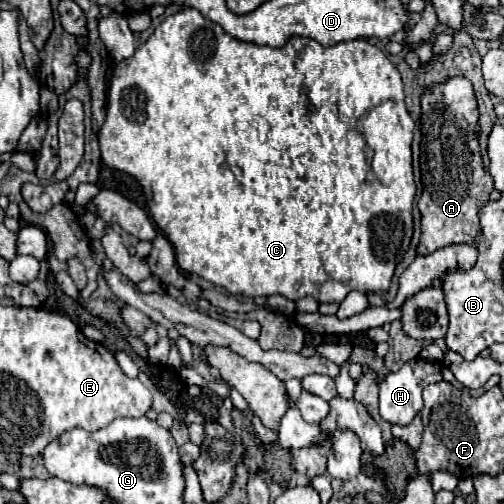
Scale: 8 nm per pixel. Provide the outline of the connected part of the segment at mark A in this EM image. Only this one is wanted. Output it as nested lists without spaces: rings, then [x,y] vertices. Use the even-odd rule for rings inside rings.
[[[452,78],[446,84],[430,88],[422,96],[422,154],[420,154],[420,168],[422,168],[422,184],[424,192],[418,200],[418,208],[422,214],[422,238],[418,244],[418,254],[426,256],[432,254],[438,248],[444,248],[448,244],[468,242],[474,244],[474,236],[480,230],[478,212],[488,202],[490,192],[494,190],[492,178],[482,166],[478,138],[478,110],[476,110],[476,98],[472,92],[472,84],[466,78]]]

